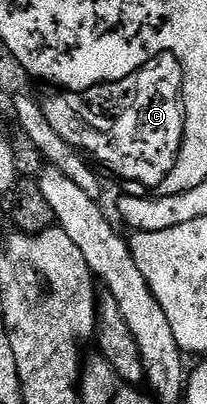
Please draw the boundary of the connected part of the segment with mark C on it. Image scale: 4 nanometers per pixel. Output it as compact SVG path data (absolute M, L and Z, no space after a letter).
M170 54L157 55L135 73L123 77L117 83L108 84L110 97L117 99L117 132L113 135L113 143L108 143L105 139L98 143L93 140L93 131L101 131L105 127L101 120L105 111L113 107L111 100L101 99L106 91L104 86L93 88L92 98L97 98L94 103L88 103L85 100L88 98L81 93L58 94L58 109L69 110L65 115L65 123L70 131L64 132L65 139L78 151L92 156L98 164L101 162L100 174L108 182L110 179L111 182L118 183L122 192L152 196L159 185L167 181L167 173L175 169L181 148L181 138L185 132L185 113L181 105L182 85L181 62Z

